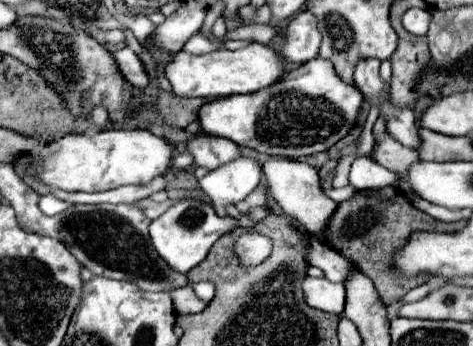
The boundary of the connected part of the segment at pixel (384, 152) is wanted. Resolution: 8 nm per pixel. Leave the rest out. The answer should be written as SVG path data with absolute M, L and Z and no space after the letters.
M378 119L376 125L373 127L374 139L376 139L376 145L374 145L374 151L372 151L372 161L384 165L384 167L390 167L390 171L394 173L400 173L404 177L404 173L408 171L408 167L418 161L418 155L414 149L410 147L404 147L402 143L398 143L396 139L392 139L386 131L386 123L384 119Z

